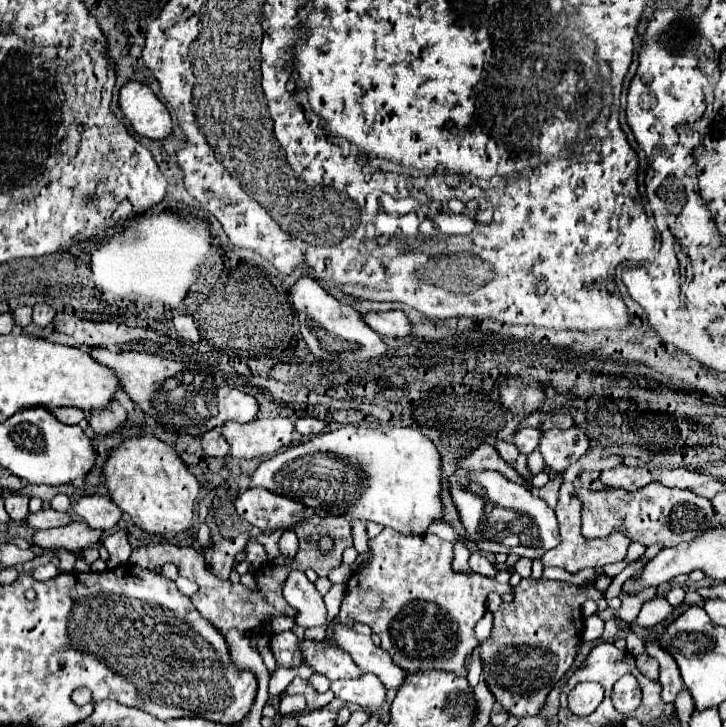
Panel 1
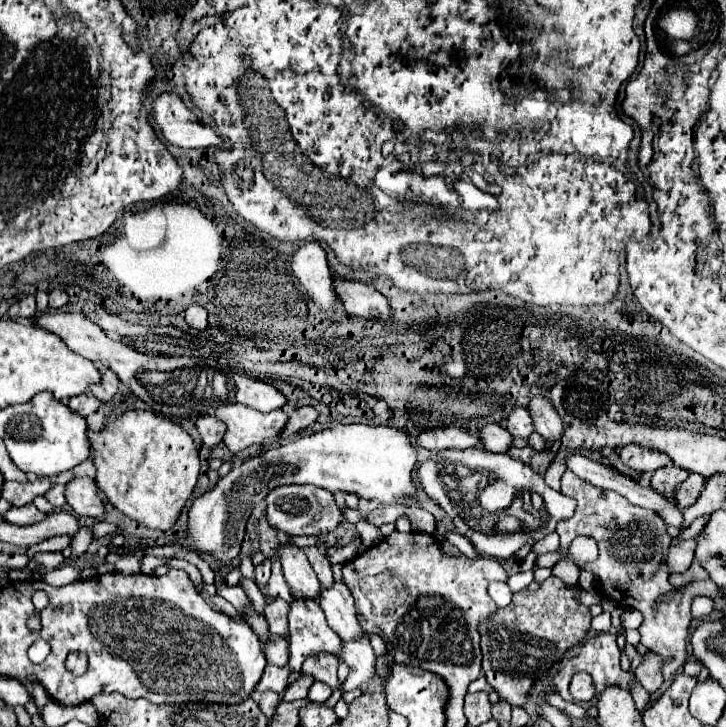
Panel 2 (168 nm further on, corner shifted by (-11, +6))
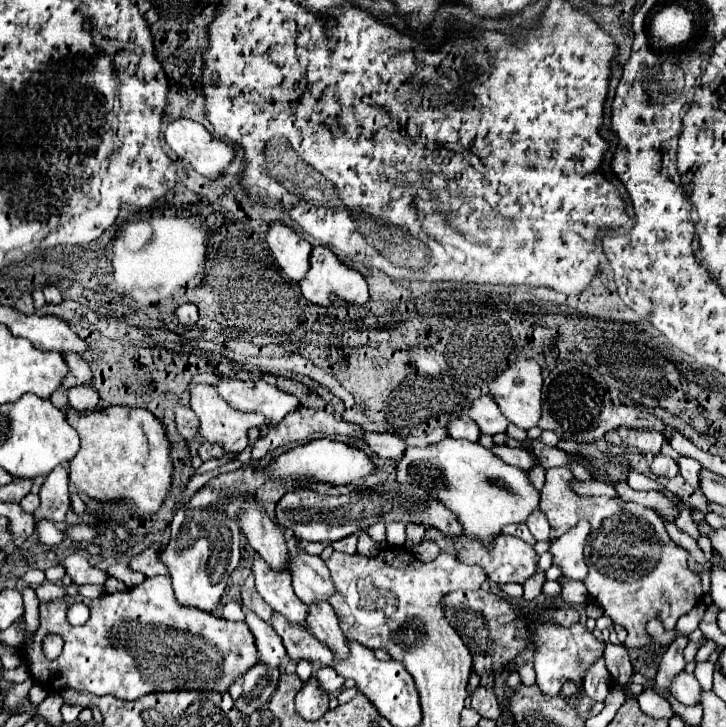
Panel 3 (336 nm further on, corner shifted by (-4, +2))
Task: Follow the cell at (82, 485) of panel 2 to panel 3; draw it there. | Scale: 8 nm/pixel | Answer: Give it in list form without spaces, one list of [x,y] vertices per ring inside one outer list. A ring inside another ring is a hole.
[[[56,466],[40,490],[40,508],[36,510],[34,520],[38,522],[40,518],[48,518],[54,522],[64,522],[70,508],[72,502],[68,494],[68,470],[64,466]]]

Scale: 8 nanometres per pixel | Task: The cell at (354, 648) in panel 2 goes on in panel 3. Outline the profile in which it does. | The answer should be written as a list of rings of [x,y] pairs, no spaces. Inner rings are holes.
[[[328,602],[310,606],[308,628],[320,642],[332,648],[336,660],[348,660],[348,638],[340,632],[340,622],[336,620],[336,612],[332,612]]]

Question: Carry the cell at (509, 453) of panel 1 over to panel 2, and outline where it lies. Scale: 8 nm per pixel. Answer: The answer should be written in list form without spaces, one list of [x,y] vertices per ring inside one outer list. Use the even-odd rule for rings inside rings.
[[[485,424],[479,430],[479,440],[487,452],[507,452],[513,436],[499,424]]]

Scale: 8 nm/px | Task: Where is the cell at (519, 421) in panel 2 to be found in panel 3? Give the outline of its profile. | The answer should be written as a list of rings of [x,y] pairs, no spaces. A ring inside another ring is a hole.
[[[482,396],[480,400],[468,404],[462,414],[472,418],[480,426],[482,434],[494,436],[508,430],[508,420],[504,420],[504,414],[500,412],[500,408],[496,408],[492,396]]]

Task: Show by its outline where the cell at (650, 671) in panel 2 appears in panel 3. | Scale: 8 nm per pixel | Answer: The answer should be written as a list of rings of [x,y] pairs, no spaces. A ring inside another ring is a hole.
[[[606,642],[604,660],[606,660],[608,672],[612,674],[612,678],[614,678],[620,686],[628,684],[628,680],[630,680],[630,676],[632,676],[632,666],[630,666],[628,650],[626,650],[624,646],[614,646],[612,642]]]

